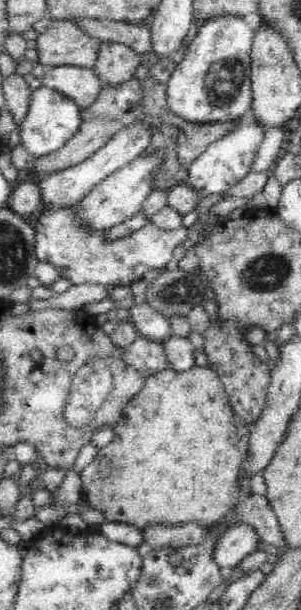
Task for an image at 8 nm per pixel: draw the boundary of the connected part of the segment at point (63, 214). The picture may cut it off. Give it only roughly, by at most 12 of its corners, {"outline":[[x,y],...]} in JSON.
{"outline":[[45,205],[36,255],[72,285],[131,285],[166,267],[187,227],[107,241],[79,206]]}

